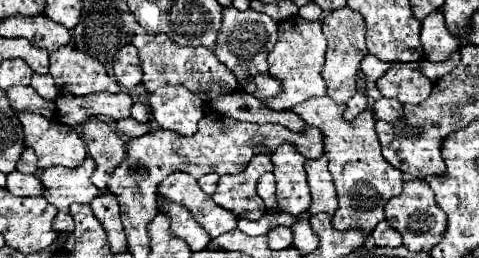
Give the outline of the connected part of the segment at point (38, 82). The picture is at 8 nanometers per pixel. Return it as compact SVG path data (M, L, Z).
M34 74L30 86L46 100L56 100L56 96L58 96L58 88L50 74Z

